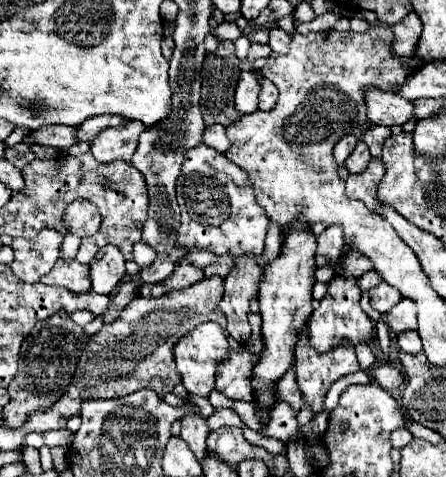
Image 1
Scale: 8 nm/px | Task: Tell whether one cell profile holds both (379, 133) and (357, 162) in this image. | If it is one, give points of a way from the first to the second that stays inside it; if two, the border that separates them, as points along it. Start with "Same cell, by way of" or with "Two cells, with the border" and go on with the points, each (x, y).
Two cells, with the border (360, 138), (363, 139), (363, 142), (365, 142), (366, 147), (369, 147), (372, 157)

